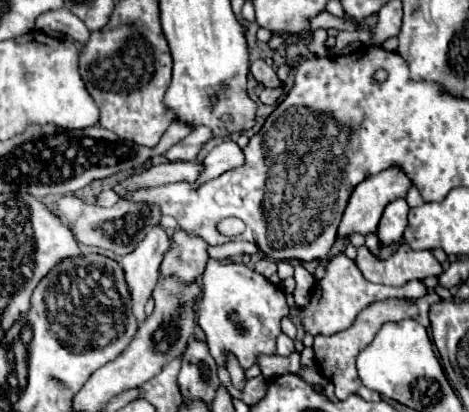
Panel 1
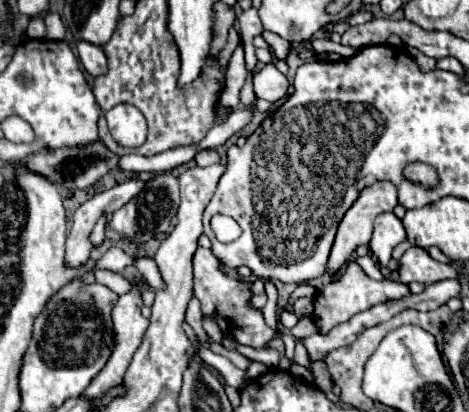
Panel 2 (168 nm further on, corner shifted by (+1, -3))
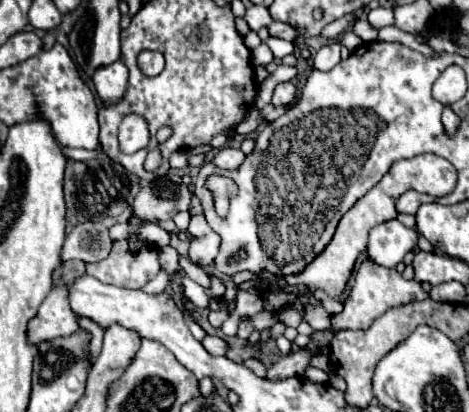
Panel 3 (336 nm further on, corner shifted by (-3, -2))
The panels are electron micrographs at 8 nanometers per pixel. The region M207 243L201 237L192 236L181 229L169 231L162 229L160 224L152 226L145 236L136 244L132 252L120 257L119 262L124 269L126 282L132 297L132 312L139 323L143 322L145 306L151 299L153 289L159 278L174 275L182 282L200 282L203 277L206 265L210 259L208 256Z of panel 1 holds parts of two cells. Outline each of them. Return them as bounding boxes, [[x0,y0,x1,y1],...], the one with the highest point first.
[[120,224,171,323],[160,229,210,282]]

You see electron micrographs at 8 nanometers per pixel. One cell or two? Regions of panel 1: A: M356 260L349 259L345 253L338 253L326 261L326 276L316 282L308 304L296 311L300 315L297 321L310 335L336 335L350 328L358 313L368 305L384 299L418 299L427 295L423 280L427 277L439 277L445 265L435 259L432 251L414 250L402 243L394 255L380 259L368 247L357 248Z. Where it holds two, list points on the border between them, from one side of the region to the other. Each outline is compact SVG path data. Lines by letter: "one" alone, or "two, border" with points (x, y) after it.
A: two, border (355, 261), (361, 274), (375, 283), (401, 285), (412, 279), (422, 281)

